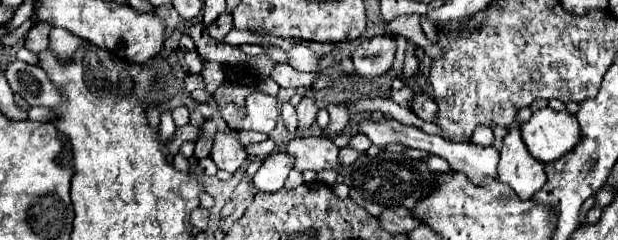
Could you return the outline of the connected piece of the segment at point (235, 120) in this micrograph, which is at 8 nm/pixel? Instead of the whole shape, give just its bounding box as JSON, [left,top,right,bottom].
[221,89,279,133]

